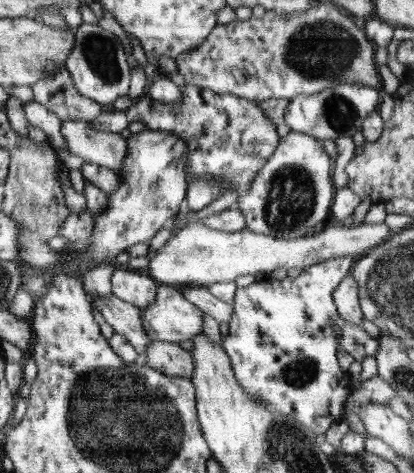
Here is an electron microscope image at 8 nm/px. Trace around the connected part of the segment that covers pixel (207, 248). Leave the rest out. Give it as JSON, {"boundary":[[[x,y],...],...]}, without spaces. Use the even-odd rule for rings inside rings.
{"boundary":[[[200,222],[190,223],[183,229],[178,229],[177,233],[172,236],[156,251],[151,253],[149,276],[156,282],[175,285],[188,285],[191,283],[208,286],[215,282],[235,282],[238,276],[246,274],[258,274],[261,272],[272,273],[278,269],[298,268],[304,269],[307,266],[318,264],[329,258],[336,258],[338,255],[350,255],[358,258],[372,250],[375,246],[382,244],[392,236],[394,230],[386,226],[385,222],[378,224],[353,224],[347,228],[344,225],[333,226],[323,225],[313,234],[302,238],[292,238],[292,240],[274,238],[262,233],[252,232],[250,229],[242,229],[235,233],[219,231],[211,226],[206,226]]]}

